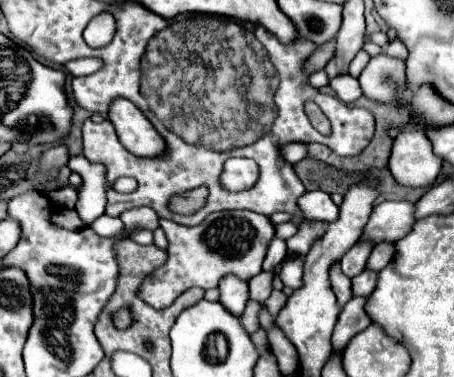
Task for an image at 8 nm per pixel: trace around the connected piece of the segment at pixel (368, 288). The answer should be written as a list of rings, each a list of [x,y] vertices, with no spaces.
[[[363,270],[359,276],[351,280],[351,284],[353,284],[353,296],[369,296],[369,292],[373,292],[377,284],[377,272]]]

